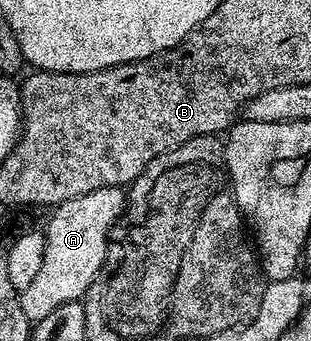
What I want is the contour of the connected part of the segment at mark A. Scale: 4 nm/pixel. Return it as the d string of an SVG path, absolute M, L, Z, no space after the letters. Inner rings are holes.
M116 185L99 187L99 191L87 191L87 195L67 199L50 212L53 214L49 217L49 226L44 226L43 229L43 263L39 266L34 281L19 293L23 315L27 315L30 323L47 319L47 315L51 315L55 307L63 307L63 303L81 301L84 298L95 275L99 275L105 265L113 226L122 220L126 209L126 190Z

